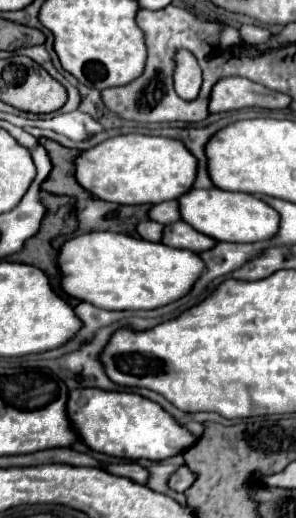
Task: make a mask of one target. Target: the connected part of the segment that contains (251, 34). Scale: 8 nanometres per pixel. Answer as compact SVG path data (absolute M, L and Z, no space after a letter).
M241 26L240 36L245 43L250 43L251 45L259 45L267 42L271 38L269 30L265 28L259 28L259 26Z

